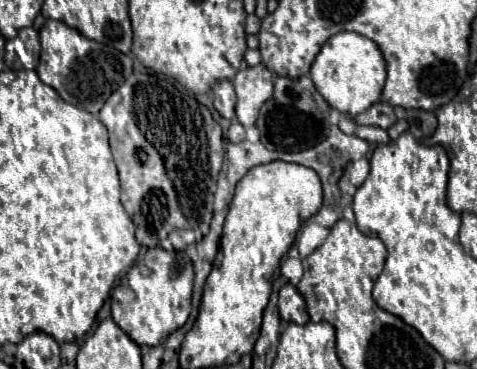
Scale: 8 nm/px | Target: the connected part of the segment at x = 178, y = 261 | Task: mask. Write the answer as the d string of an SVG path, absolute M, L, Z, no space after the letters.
M152 247L130 267L130 271L120 279L120 285L112 291L112 319L138 345L160 345L172 331L186 323L192 311L192 285L194 267L186 251Z

